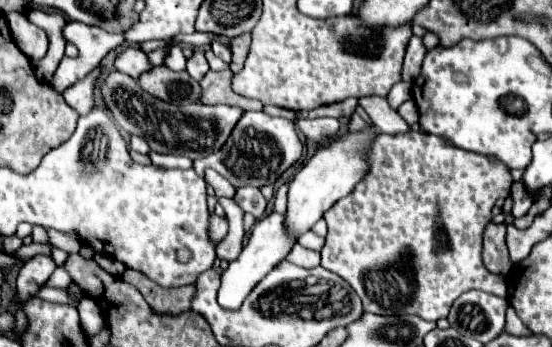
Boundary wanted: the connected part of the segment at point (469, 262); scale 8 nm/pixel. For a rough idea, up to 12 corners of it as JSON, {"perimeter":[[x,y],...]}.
{"perimeter":[[377,135],[321,265],[365,311],[507,297],[481,259],[505,163]]}

